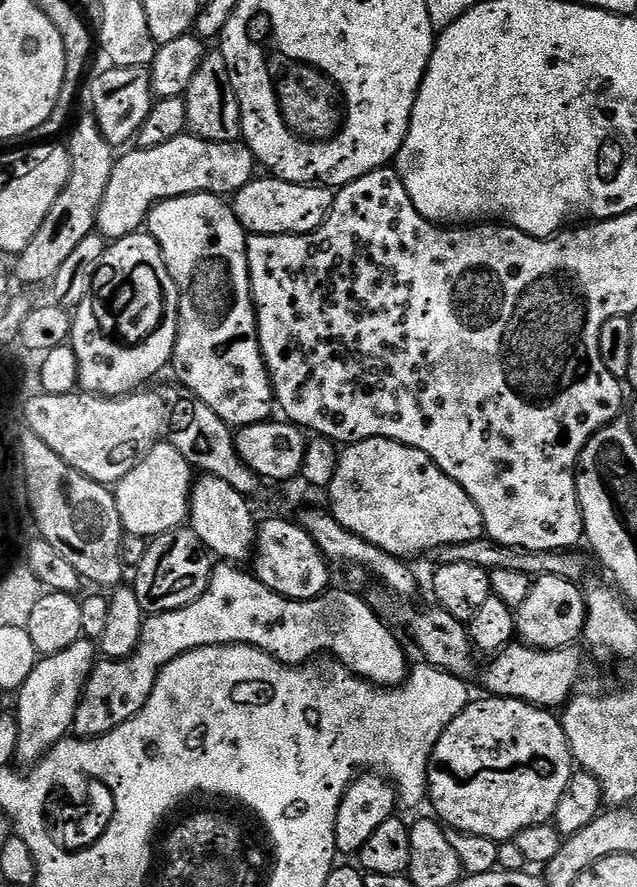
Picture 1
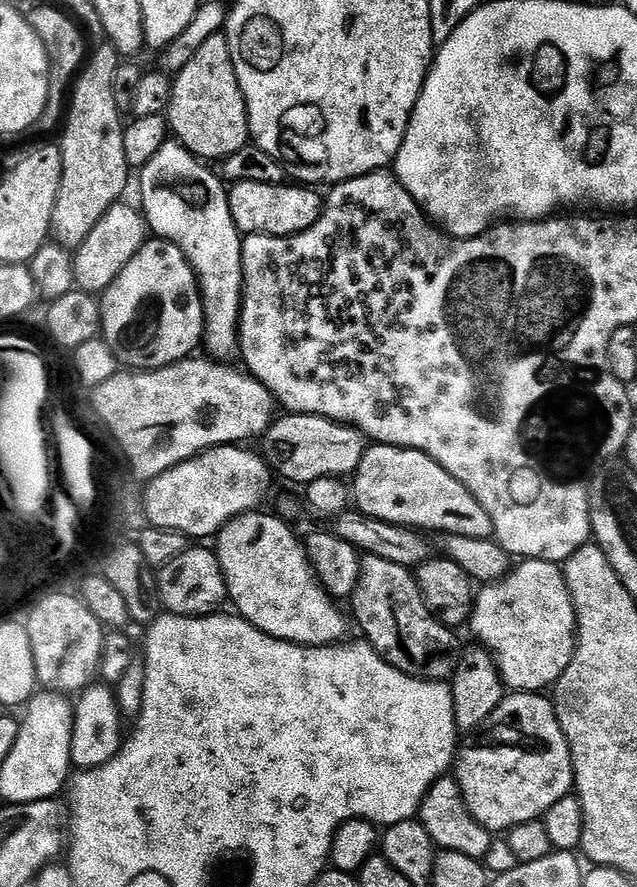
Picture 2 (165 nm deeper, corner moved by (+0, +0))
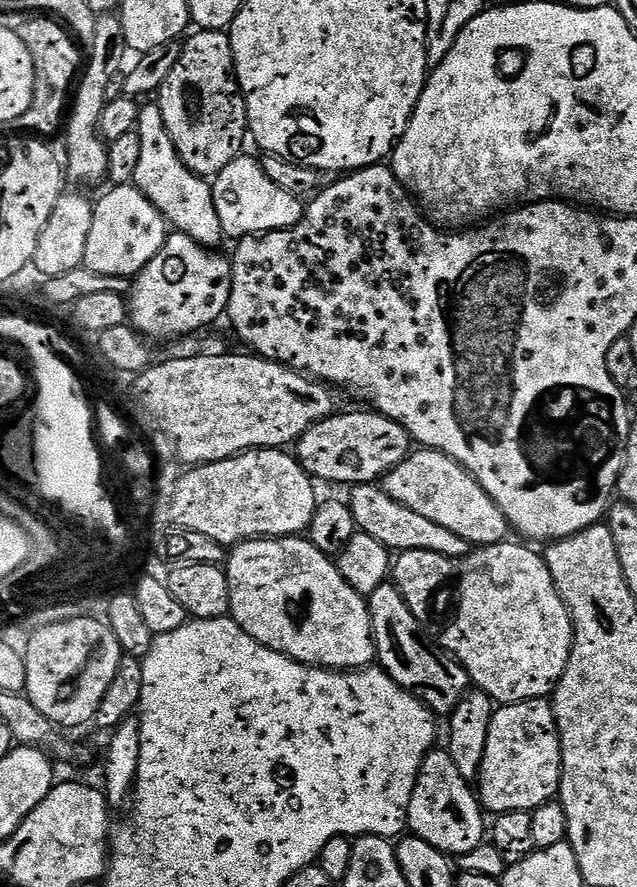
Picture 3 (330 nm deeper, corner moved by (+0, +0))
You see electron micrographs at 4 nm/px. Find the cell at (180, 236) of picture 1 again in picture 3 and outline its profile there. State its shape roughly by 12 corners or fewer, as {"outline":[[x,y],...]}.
{"outline":[[159,103],[136,123],[133,181],[175,231],[226,240],[211,183],[185,166]]}

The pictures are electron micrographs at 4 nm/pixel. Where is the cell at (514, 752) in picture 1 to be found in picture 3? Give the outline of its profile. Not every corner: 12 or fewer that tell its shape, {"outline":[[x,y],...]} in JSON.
{"outline":[[547,699],[493,711],[478,799],[532,813],[560,790]]}

